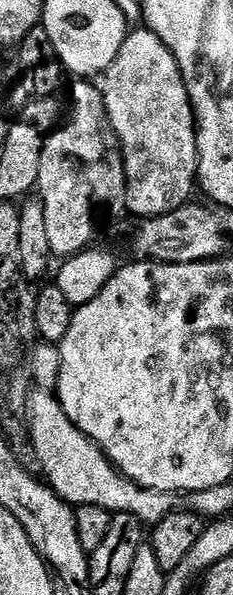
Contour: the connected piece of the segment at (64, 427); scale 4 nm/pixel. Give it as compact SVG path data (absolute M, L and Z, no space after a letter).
M36 389L28 401L29 437L36 463L41 464L48 486L70 506L97 504L115 514L132 514L145 524L154 524L176 509L177 498L164 490L150 490L129 480L106 457L98 443L79 430L67 416L58 397L52 391Z

